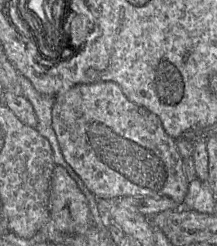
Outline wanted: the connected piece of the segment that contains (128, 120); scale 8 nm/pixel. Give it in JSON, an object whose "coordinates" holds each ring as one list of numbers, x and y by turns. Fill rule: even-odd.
{"coordinates":[[111,81,77,84,55,96,52,127,66,162,98,199,127,196,168,197,183,206,189,182,183,170,176,140,170,137,154,113,127,99,120,86]]}

